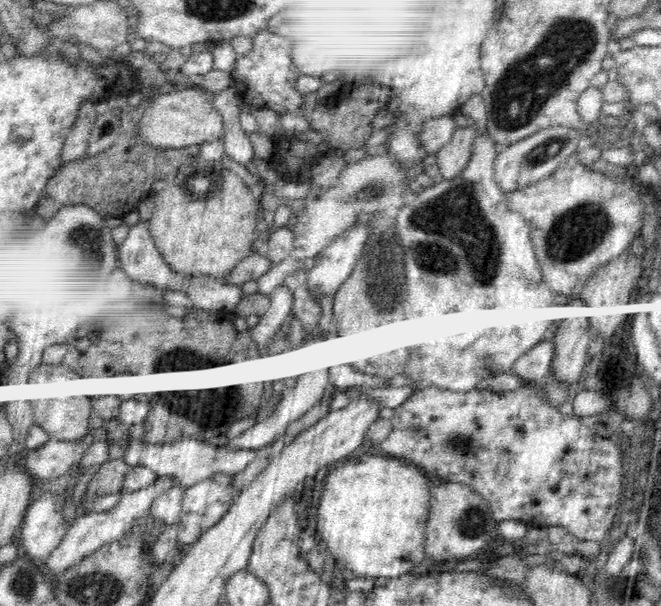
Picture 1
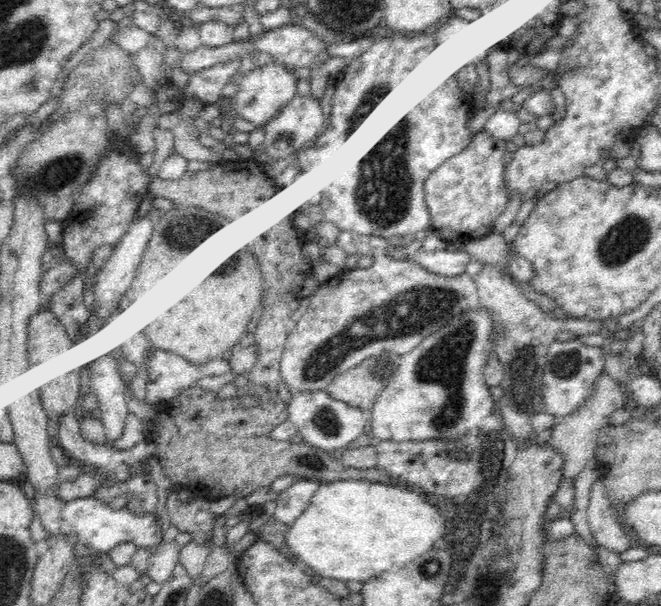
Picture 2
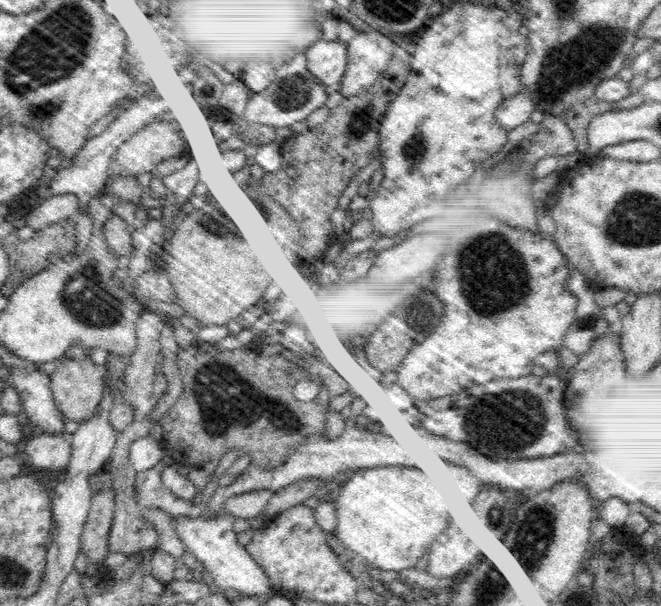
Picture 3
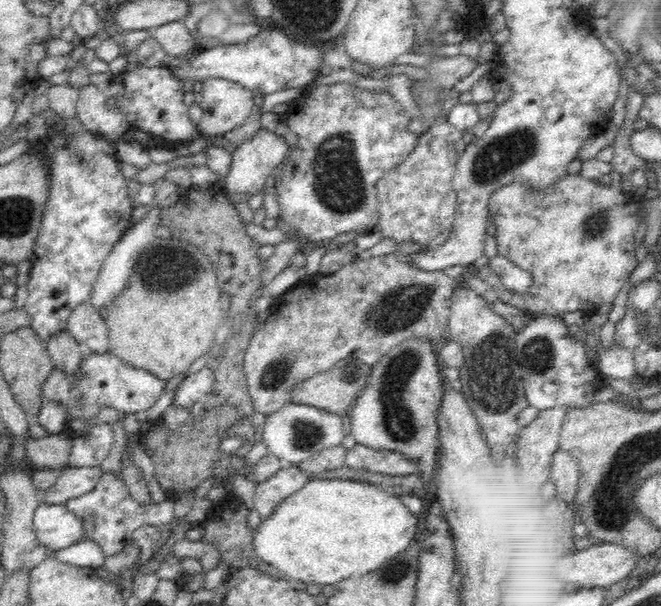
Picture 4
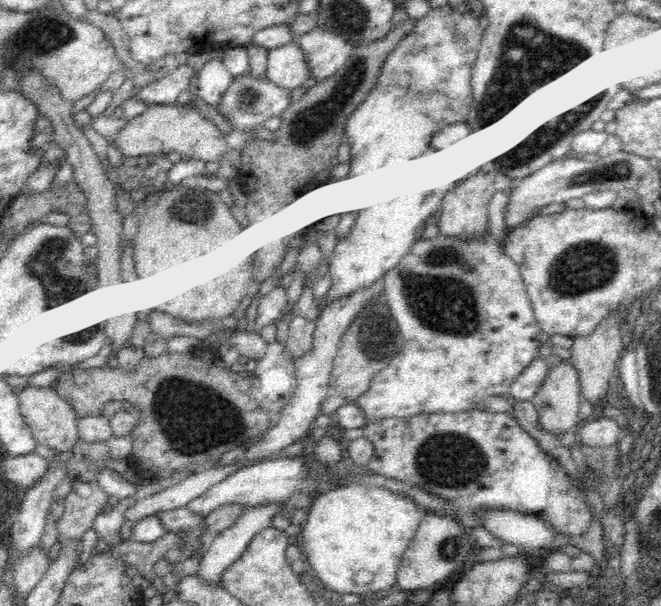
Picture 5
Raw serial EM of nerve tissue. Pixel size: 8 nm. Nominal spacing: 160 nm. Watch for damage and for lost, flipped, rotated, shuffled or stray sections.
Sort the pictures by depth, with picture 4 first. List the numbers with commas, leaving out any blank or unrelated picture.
4, 2, 3, 5, 1

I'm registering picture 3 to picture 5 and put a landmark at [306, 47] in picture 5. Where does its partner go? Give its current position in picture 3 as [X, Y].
[355, 36]

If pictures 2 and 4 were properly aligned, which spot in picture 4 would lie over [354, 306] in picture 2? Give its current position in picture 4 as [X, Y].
[318, 302]

